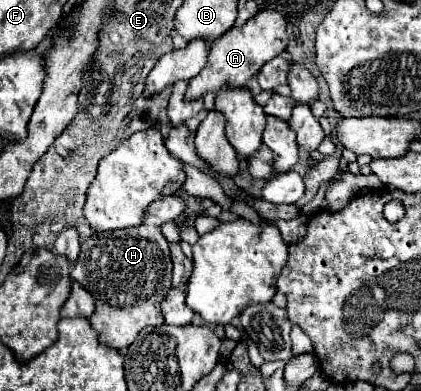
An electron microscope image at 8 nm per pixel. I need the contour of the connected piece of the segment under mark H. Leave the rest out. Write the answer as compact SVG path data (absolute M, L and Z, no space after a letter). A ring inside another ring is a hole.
M175 194L161 198L161 200L155 200L145 210L145 218L139 226L131 226L131 228L123 228L123 230L111 230L111 232L97 232L81 244L81 254L75 262L71 278L77 280L83 288L87 288L93 294L95 312L89 318L89 322L99 332L103 342L107 342L107 346L127 348L137 338L141 328L163 324L161 300L165 298L167 290L171 288L171 268L173 266L171 266L171 254L169 254L167 240L161 234L161 224L167 222L167 220L175 220L177 210L179 210L179 214L183 214L183 208L185 208L183 200Z

